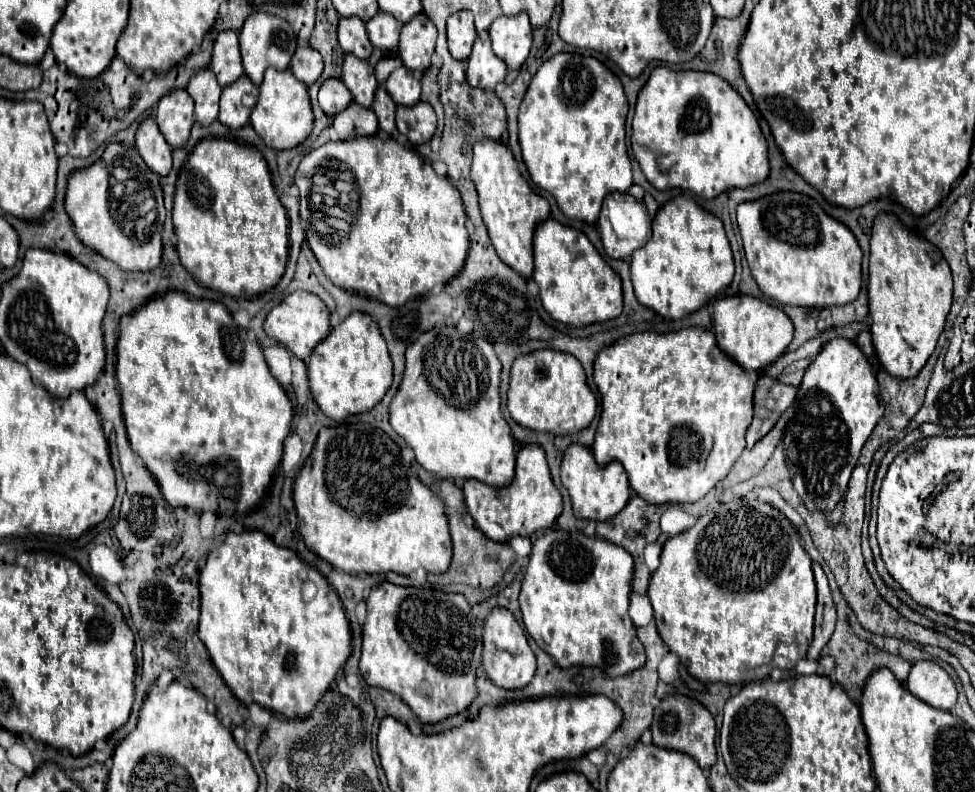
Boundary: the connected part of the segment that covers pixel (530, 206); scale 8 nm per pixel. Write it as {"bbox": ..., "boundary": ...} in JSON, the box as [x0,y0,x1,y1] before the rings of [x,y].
{"bbox":[471,139,549,279],"boundary":[[[485,139],[475,145],[471,179],[477,187],[481,215],[499,259],[529,279],[533,275],[533,233],[549,217],[549,201],[529,187],[517,169],[513,153],[501,141]]]}

